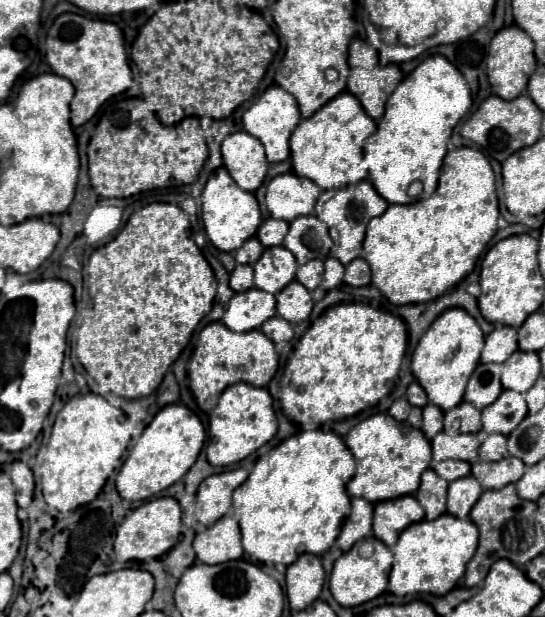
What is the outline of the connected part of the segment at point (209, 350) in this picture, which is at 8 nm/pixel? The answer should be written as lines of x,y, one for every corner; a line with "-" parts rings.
220,322
208,324
200,334
196,342
196,350
188,362
188,378
190,378
190,390
194,392
194,398
198,402
198,408
202,412
210,412
218,396
224,388
246,382
252,386
268,386
272,376
278,370
278,354
274,348
274,342
264,336
264,332
232,332
230,328
224,328

